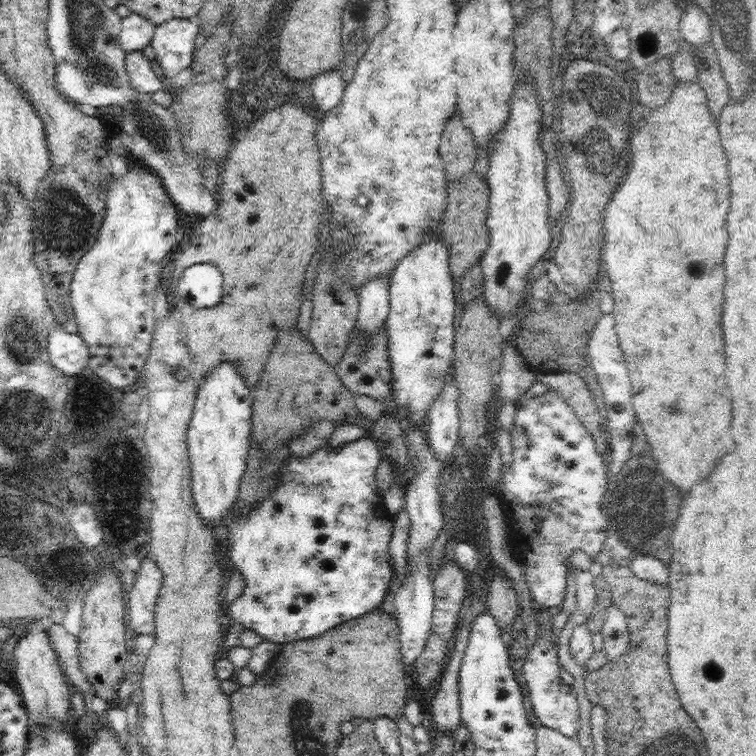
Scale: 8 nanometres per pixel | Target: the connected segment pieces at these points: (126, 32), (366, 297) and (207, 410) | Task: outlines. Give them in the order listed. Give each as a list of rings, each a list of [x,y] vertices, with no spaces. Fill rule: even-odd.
[[[133,13],[122,19],[121,22],[119,44],[123,52],[128,55],[137,51],[149,50],[156,24]]]
[[[386,273],[374,275],[359,292],[359,313],[356,327],[368,339],[386,322],[389,314],[390,277]]]
[[[234,361],[218,363],[200,385],[192,420],[186,432],[191,463],[191,484],[198,513],[209,528],[221,530],[221,519],[239,496],[242,476],[247,468],[252,430],[252,390],[238,373]]]

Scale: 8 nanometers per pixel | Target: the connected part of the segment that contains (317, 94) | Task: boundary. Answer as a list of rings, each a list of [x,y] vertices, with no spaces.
[[[340,68],[322,71],[309,80],[310,89],[307,94],[314,97],[314,102],[323,113],[335,108],[343,96],[346,85]]]

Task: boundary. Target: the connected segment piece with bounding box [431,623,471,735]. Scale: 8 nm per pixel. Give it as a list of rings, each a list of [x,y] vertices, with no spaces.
[[[460,623],[460,629],[456,631],[454,638],[454,652],[448,655],[445,668],[436,685],[436,695],[431,700],[434,723],[441,730],[441,734],[451,732],[454,735],[454,730],[461,721],[458,674],[470,633],[470,627]]]

